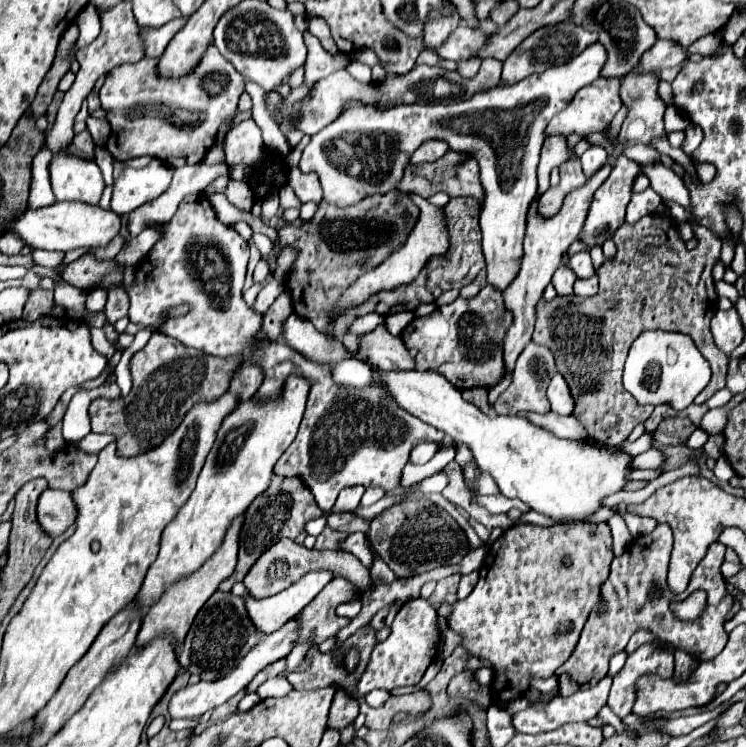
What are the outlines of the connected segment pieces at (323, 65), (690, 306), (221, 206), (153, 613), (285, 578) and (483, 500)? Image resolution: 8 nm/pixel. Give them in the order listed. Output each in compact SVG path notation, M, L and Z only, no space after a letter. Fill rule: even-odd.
M305 32L305 44L307 44L309 54L307 54L307 62L304 64L304 84L301 87L292 89L290 95L284 98L280 108L286 108L303 99L313 84L321 80L323 76L329 76L331 72L335 72L335 70L339 70L339 68L346 68L347 54L339 52L337 58L331 56L329 52L323 50L321 42L319 42L313 34Z
M649 214L635 224L621 226L619 232L615 232L613 240L617 246L617 256L599 268L599 296L595 296L595 300L579 300L579 304L575 304L577 300L563 300L561 296L557 296L551 304L545 304L545 300L541 300L537 304L537 324L533 332L533 340L537 344L547 344L555 354L557 368L561 376L567 380L571 394L575 396L577 402L573 412L575 418L585 424L585 428L591 432L591 436L595 436L595 440L601 440L603 444L609 446L623 444L631 434L631 430L637 424L645 422L653 412L653 406L639 406L639 402L623 388L621 382L623 364L629 346L641 332L645 330L683 332L693 338L699 352L711 364L713 370L711 384L696 396L694 400L696 404L703 404L717 390L725 388L727 364L729 364L729 358L713 344L713 336L709 330L709 322L717 312L717 292L711 278L711 270L720 259L722 242L721 246L715 246L715 252L691 252L685 248L679 232L675 234L673 220L655 214Z
M217 192L217 194L211 194L209 196L215 212L217 212L217 218L223 222L223 224L229 224L229 222L237 222L237 220L247 220L247 212L235 208L233 204L229 204L229 200L225 198L225 194Z
M239 514L239 516L231 522L231 526L227 528L223 542L221 542L221 546L213 552L213 556L211 556L201 568L197 568L193 574L189 574L187 578L181 578L181 580L177 580L175 584L171 584L171 586L163 592L163 596L159 598L159 602L155 602L155 604L149 608L149 612L147 612L143 624L141 624L141 630L139 630L139 634L137 634L137 644L135 644L135 648L141 648L141 644L147 644L149 640L153 640L155 636L159 636L159 634L163 634L163 632L173 632L173 636L175 636L179 642L183 642L183 636L189 632L189 626L191 626L193 618L197 616L197 612L201 610L201 606L209 600L209 596L213 596L213 592L219 588L219 584L221 584L223 580L227 580L227 578L233 574L233 570L235 570L235 564L237 564L237 550L239 550L239 534L241 534L243 520L245 520L245 516Z
M279 540L275 546L271 546L267 552L263 552L261 558L249 570L249 574L245 576L243 584L253 598L267 598L267 596L275 596L277 592L289 588L291 584L295 584L307 572L321 570L321 568L327 568L327 570L335 572L335 576L343 576L343 578L351 580L355 586L367 586L369 584L369 570L351 552L307 550L305 546L295 544L293 540Z
M473 494L476 502L479 502L479 506L483 506L483 508L487 508L491 514L505 514L505 512L509 512L511 508L519 508L521 512L529 512L529 508L527 508L527 504L523 504L521 500L509 500L509 498L505 498L505 496L501 496L501 494L493 494L493 496L482 496L478 498L478 495Z

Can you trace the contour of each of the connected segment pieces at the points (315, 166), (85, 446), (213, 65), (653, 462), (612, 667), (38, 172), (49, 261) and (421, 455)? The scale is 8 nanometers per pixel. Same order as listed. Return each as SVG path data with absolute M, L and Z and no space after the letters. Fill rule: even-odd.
M595 42L585 48L575 60L549 68L547 72L539 76L529 76L527 80L521 80L515 86L505 88L485 88L477 94L473 94L465 102L455 104L431 104L431 106L395 106L389 110L377 110L367 108L365 104L349 102L333 124L317 132L309 144L303 148L303 156L299 160L301 172L315 172L321 180L325 200L335 206L349 206L365 196L371 194L387 194L389 190L395 190L395 180L403 176L403 168L409 162L411 154L427 140L439 138L447 140L449 148L455 152L463 152L463 148L477 148L475 160L481 166L481 182L485 188L485 202L481 210L481 234L483 234L483 254L487 262L487 284L491 284L495 290L503 292L519 274L521 258L523 258L523 236L525 236L525 216L529 202L533 200L537 192L537 164L539 164L539 152L545 140L545 128L549 120L567 108L567 104L573 100L575 92L583 86L595 82L601 76L601 68L605 64L607 52L605 48Z
M91 432L87 438L83 438L81 442L73 442L73 444L79 446L81 450L85 450L85 452L95 454L95 452L103 450L111 442L115 442L115 436L113 434L95 434L95 432Z
M213 44L207 46L199 64L185 76L165 78L157 72L157 64L159 58L143 58L135 64L115 66L107 74L107 80L99 92L101 108L107 112L107 120L111 124L111 136L105 148L119 162L133 160L139 156L163 160L173 168L177 160L183 160L185 164L201 162L207 152L207 146L213 146L215 142L221 120L235 112L235 108L231 108L231 64L221 56L221 52Z
M651 448L648 451L636 456L631 466L637 470L658 468L665 461L663 453L655 448Z
M621 651L617 654L615 654L609 662L609 670L607 673L607 676L609 677L613 677L615 676L619 670L621 670L621 668L623 667L623 665L625 664L625 661L627 659L627 653L625 651Z
M45 148L33 160L33 180L31 180L31 192L29 192L31 208L43 208L55 202L55 196L49 184L49 168L47 168L51 158L53 158L53 152Z
M33 250L31 252L33 256L33 262L39 264L39 266L45 266L45 268L55 268L63 262L63 252L47 252L47 250Z
M419 444L413 448L411 452L411 462L413 464L427 464L427 460L433 458L433 454L437 452L439 444Z

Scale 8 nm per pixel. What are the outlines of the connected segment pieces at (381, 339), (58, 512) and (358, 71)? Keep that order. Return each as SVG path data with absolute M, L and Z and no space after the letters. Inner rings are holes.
M383 324L371 334L361 336L361 348L369 360L381 370L415 370L415 360L409 356L403 340L387 334Z
M47 488L43 492L43 496L39 498L37 516L39 516L41 528L49 536L55 538L55 536L63 534L77 520L77 506L71 498L71 492Z
M352 62L347 66L346 70L360 82L368 83L372 81L371 68L366 64Z

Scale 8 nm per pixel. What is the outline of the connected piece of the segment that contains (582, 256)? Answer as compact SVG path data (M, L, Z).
M581 250L575 256L571 256L571 260L567 262L567 266L575 272L577 278L591 278L595 274L593 264L591 264L591 256L589 256L587 250Z

